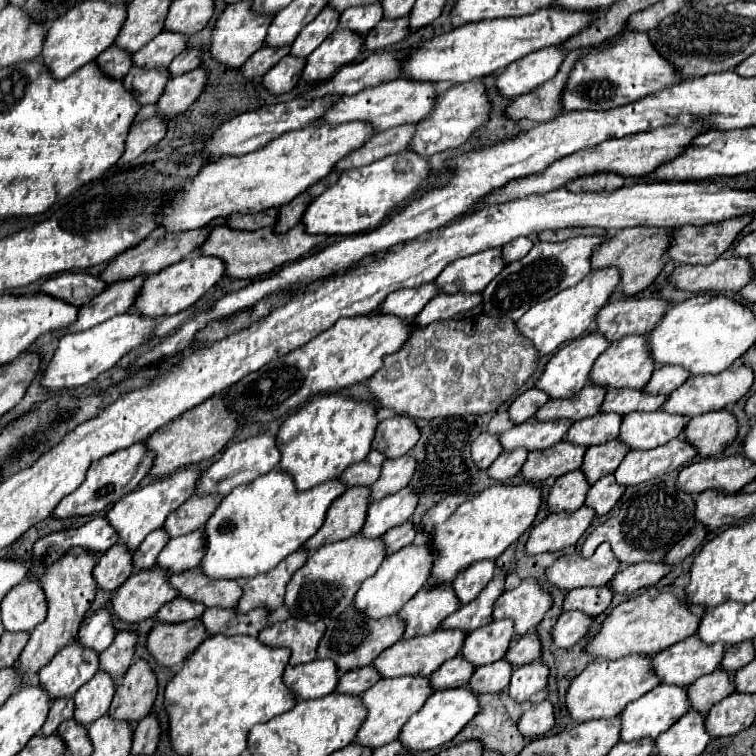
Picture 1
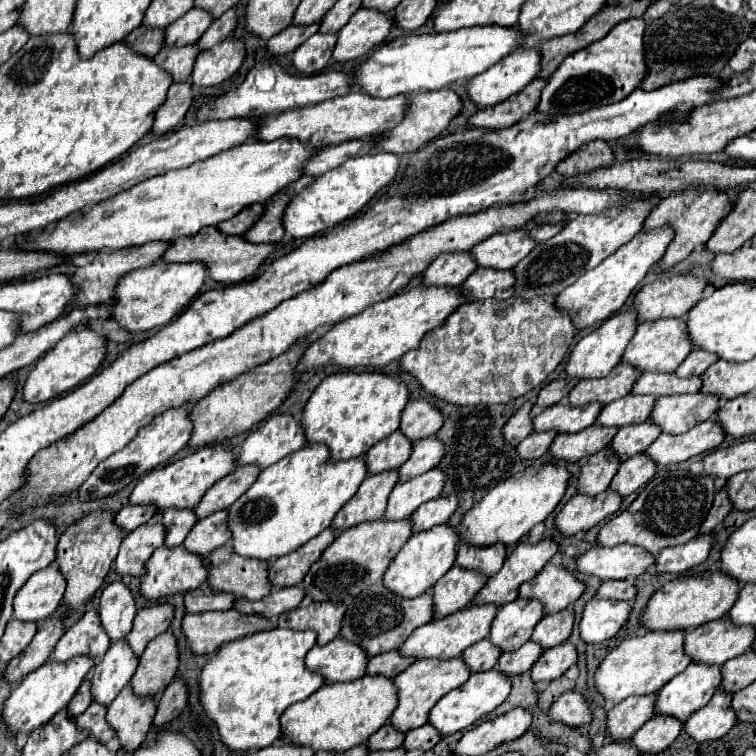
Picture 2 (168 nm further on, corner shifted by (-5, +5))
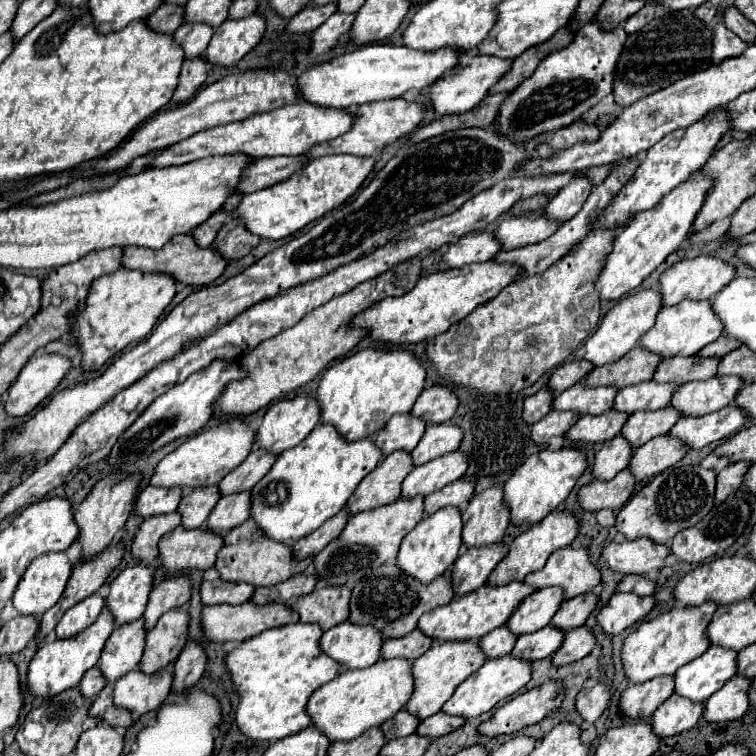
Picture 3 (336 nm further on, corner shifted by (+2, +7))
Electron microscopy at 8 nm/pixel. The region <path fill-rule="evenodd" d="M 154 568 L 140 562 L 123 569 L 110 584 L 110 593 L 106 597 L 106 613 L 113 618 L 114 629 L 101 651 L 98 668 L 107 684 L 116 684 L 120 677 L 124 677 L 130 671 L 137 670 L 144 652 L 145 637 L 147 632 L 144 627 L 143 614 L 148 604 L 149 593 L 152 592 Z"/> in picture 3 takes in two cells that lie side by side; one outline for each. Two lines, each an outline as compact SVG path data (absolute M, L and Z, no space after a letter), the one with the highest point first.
M140 562L123 569L110 584L106 597L106 613L113 618L113 626L123 626L143 618L152 592L154 568Z
M143 618L123 626L114 626L97 664L107 684L116 684L120 677L137 670L146 635Z

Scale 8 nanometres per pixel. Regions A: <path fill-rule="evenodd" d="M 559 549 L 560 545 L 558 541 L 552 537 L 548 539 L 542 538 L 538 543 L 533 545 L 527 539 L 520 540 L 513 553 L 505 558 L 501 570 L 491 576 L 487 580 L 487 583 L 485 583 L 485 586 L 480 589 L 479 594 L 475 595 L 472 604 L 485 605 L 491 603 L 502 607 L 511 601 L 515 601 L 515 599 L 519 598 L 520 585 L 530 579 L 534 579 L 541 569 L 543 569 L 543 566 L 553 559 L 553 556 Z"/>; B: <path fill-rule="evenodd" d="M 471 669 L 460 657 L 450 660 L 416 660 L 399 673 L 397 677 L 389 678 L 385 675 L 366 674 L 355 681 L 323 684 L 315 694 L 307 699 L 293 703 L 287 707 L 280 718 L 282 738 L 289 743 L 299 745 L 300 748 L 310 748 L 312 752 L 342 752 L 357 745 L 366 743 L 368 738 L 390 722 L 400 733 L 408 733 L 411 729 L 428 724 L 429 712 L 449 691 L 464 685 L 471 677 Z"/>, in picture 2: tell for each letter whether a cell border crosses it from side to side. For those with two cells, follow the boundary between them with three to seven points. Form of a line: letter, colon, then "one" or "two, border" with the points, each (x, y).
A: one
B: two, border (394, 678), (393, 681), (397, 690), (397, 703), (390, 714), (390, 721)

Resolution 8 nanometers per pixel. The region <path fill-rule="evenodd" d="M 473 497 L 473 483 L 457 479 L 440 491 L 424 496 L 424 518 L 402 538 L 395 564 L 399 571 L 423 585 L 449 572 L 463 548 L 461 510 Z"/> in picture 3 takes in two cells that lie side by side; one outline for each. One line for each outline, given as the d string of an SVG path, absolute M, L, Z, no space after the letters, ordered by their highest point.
M457 479L445 485L440 491L424 496L424 517L434 514L445 506L464 508L473 497L473 483Z
M445 506L434 514L425 516L402 538L395 564L399 571L423 585L449 572L463 548L461 508Z

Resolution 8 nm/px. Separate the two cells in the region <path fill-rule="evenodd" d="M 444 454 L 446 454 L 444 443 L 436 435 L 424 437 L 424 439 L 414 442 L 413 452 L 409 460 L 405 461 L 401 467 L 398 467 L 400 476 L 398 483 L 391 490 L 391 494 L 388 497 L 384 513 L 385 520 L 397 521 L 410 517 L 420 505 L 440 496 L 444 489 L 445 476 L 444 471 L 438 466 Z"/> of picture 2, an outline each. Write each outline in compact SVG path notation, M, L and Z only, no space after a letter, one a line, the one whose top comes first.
M436 435L424 437L424 439L414 442L409 460L398 467L400 475L398 482L404 483L404 481L427 473L433 468L438 468L444 454L446 454L444 443Z
M433 468L404 483L396 483L388 497L384 519L397 521L410 517L420 505L440 496L444 482L444 471Z

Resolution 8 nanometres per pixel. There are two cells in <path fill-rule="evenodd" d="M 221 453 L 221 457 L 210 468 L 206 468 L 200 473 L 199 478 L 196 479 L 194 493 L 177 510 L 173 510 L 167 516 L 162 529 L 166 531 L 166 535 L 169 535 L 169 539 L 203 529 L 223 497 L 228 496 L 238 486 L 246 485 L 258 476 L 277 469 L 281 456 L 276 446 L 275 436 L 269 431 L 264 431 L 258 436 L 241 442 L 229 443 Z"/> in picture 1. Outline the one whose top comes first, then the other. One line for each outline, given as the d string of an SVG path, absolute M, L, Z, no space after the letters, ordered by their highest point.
M264 431L258 436L241 442L229 443L221 453L221 457L210 468L203 470L199 478L196 479L194 493L197 496L219 495L219 497L226 497L238 486L246 485L258 476L268 474L272 469L277 469L281 456L276 446L275 436L269 431Z
M193 493L177 510L167 516L162 529L169 535L169 539L203 529L222 499L219 495L197 496Z

